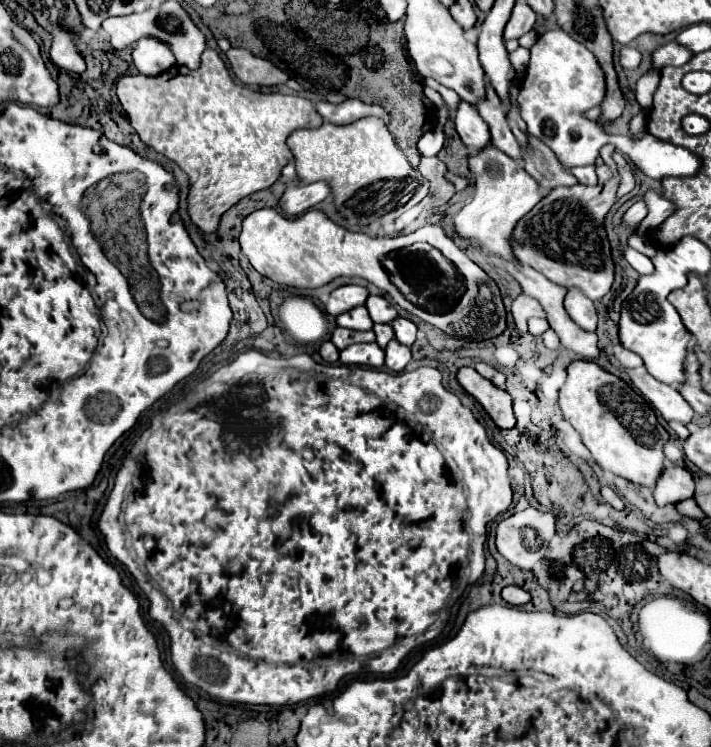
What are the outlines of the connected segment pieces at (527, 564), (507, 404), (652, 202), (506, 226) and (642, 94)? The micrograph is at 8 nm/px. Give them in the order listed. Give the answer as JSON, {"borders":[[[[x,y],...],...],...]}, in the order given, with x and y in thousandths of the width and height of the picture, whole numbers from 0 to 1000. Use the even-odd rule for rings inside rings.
{"borders":[[[[744,679],[699,703],[699,735],[719,756],[744,764],[764,748],[778,708],[781,692],[775,687]]],[[[665,491],[646,494],[643,507],[646,507],[648,518],[679,542],[679,548],[688,553],[688,558],[696,564],[696,569],[702,574],[724,572],[724,556],[722,556],[719,531],[713,523],[699,521],[691,510],[677,505]]],[[[914,253],[906,262],[911,277],[911,286],[900,299],[896,312],[902,316],[911,317],[927,299],[931,299],[947,282],[949,276],[944,269],[932,265],[924,256]]],[[[685,194],[682,202],[660,207],[660,229],[668,240],[668,261],[640,288],[640,307],[654,320],[668,320],[688,341],[699,341],[713,349],[727,349],[719,339],[719,309],[724,299],[764,264],[758,245],[736,229],[736,224],[713,210],[693,194]]],[[[916,92],[913,98],[907,98],[896,108],[893,130],[896,130],[896,138],[902,141],[904,149],[910,149],[916,143],[916,133],[918,133],[918,122],[924,119],[924,111],[927,111],[927,95],[921,95],[921,92]]]]}

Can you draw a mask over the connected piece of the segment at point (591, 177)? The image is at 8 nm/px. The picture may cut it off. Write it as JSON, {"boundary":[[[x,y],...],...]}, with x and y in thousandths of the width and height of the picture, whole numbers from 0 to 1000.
{"boundary":[[[828,221],[828,224],[809,224],[803,226],[803,232],[812,237],[812,242],[817,248],[840,248],[840,234],[837,234],[837,224]]]}

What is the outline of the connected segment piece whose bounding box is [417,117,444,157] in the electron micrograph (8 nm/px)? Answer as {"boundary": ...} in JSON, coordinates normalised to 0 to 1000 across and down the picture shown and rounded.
{"boundary":[[[615,157],[615,166],[609,175],[598,178],[589,191],[586,191],[586,202],[592,210],[609,210],[615,207],[623,198],[623,171],[624,167],[617,165],[617,157]]]}

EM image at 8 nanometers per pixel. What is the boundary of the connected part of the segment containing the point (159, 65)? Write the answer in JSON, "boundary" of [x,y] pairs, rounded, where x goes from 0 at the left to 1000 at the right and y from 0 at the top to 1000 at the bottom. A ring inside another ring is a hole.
{"boundary":[[[204,50],[195,52],[187,66],[187,84],[201,100],[224,100],[246,87],[246,76],[232,58]]]}

